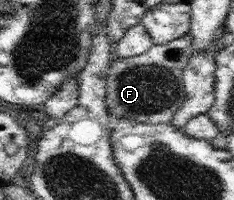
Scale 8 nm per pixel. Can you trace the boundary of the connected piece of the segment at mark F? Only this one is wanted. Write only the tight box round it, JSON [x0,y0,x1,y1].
[107,33,198,125]

